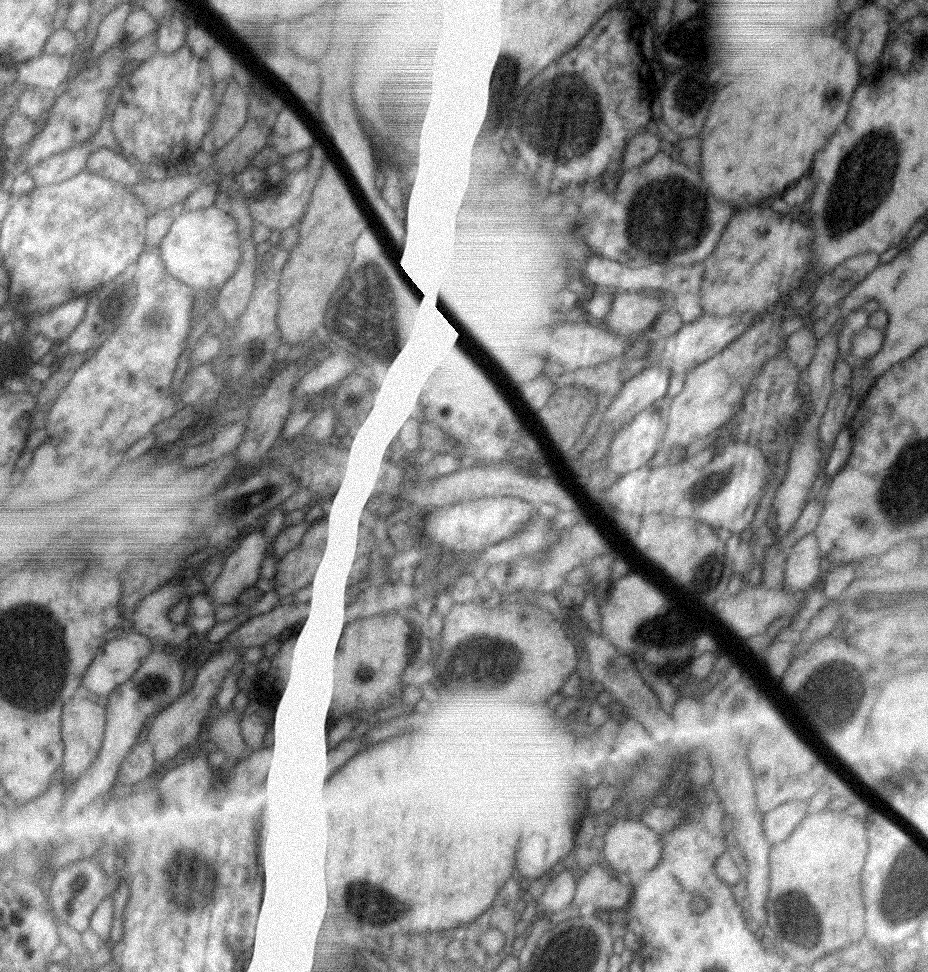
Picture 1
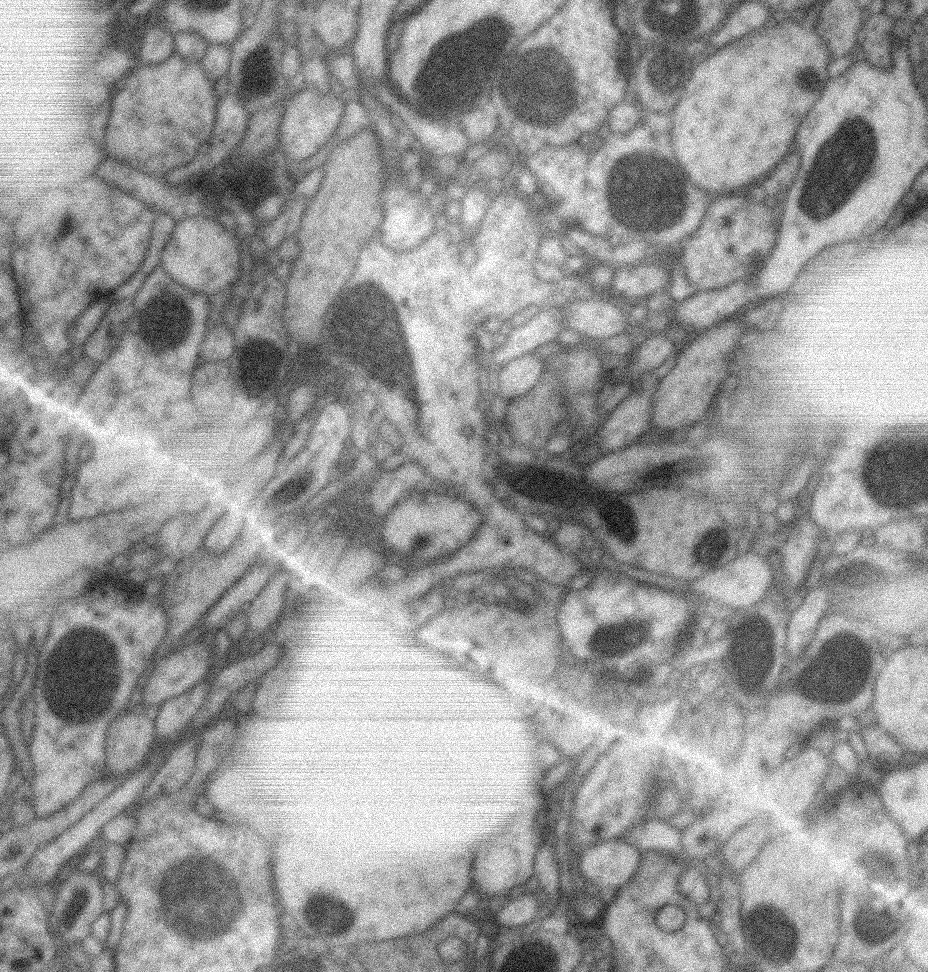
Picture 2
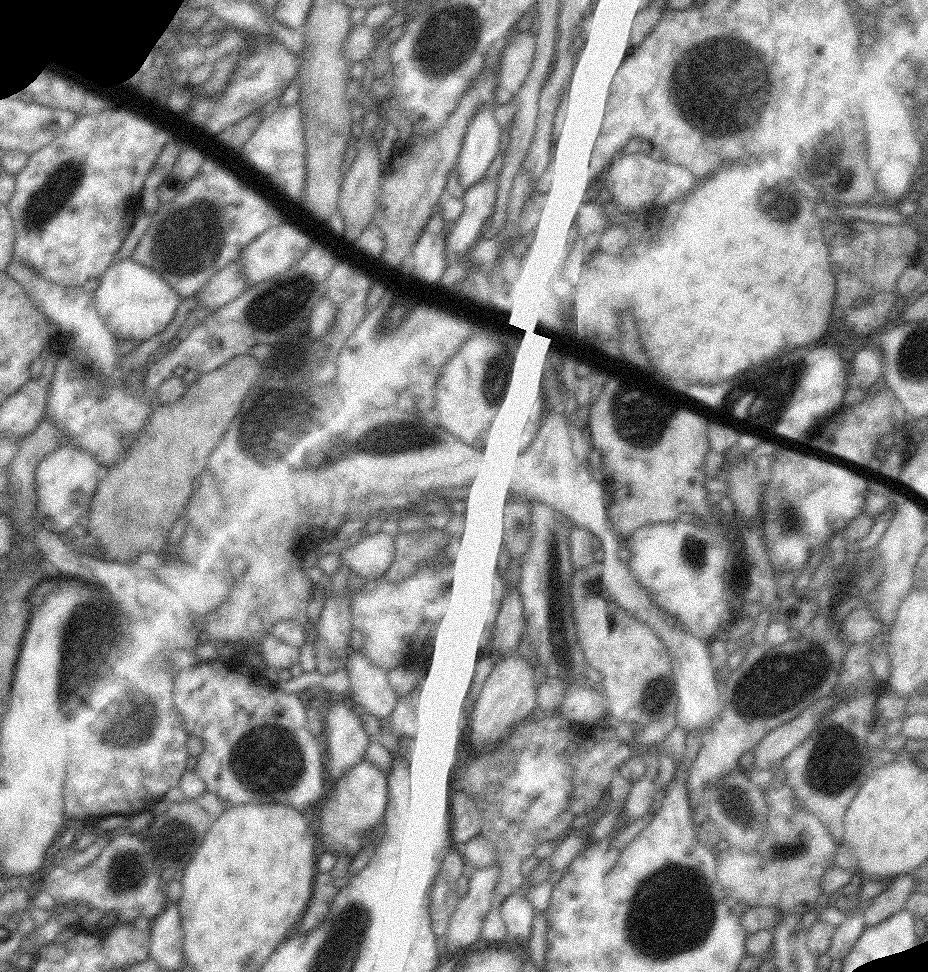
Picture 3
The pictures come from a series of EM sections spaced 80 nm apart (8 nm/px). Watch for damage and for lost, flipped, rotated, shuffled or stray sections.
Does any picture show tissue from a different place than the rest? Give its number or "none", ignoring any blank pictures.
none

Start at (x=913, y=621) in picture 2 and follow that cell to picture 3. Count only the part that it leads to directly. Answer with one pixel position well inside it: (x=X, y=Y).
(x=785, y=874)

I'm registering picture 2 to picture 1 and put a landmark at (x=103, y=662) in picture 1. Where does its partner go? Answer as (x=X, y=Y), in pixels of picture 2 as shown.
(x=156, y=679)

